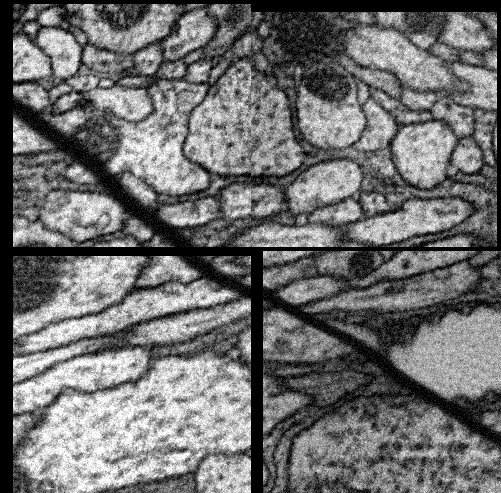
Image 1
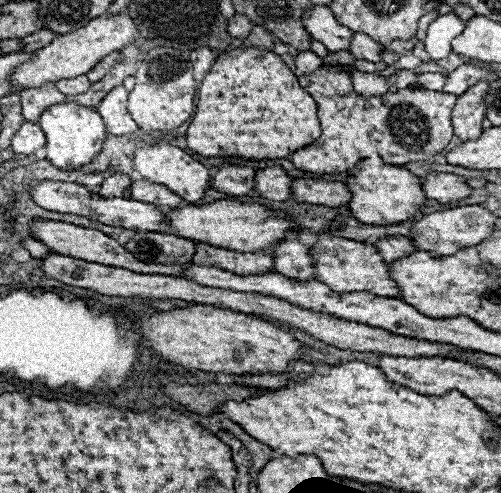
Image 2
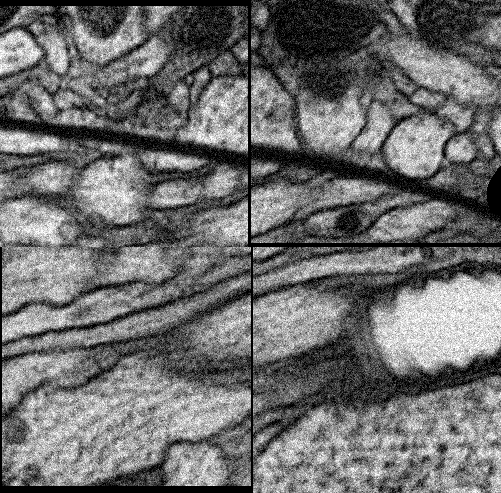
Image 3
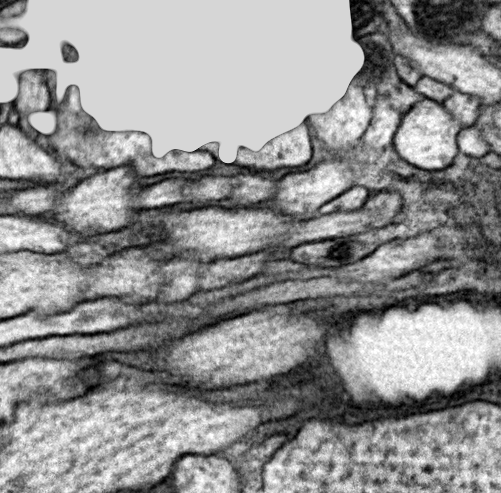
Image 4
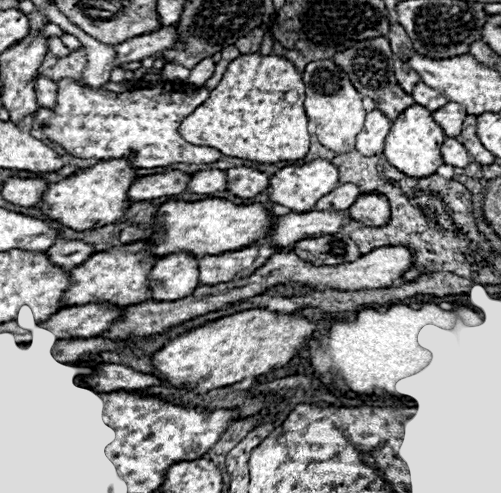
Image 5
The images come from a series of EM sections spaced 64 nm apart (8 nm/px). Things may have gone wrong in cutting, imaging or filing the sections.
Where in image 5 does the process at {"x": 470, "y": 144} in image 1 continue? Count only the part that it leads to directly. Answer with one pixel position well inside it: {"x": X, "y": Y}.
{"x": 454, "y": 153}

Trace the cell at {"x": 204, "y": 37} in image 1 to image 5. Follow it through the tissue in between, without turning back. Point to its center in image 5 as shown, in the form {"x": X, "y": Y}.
{"x": 154, "y": 45}

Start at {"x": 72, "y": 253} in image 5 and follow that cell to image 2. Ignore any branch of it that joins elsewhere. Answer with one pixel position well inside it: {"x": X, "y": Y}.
{"x": 390, "y": 248}

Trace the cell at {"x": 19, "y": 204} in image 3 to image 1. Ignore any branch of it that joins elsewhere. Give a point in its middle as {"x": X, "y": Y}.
{"x": 86, "y": 216}

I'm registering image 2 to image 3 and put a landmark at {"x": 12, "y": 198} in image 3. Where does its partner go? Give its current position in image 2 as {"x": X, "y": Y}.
{"x": 491, "y": 208}

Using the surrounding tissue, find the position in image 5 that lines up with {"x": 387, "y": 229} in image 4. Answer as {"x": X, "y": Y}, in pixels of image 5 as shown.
{"x": 380, "y": 229}

